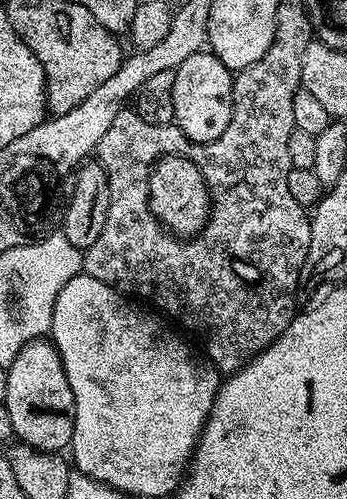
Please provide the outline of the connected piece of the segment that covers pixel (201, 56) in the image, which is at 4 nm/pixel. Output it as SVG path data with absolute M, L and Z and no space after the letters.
M204 49L188 56L184 64L173 70L172 108L173 124L183 130L190 142L215 142L228 128L234 111L234 74L229 68Z

